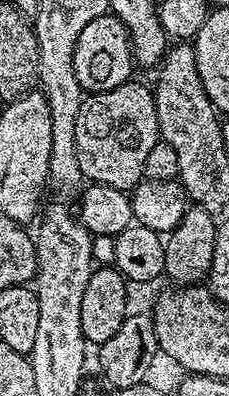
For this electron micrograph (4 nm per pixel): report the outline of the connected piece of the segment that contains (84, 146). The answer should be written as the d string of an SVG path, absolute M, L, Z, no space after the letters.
M127 82L107 92L87 95L76 118L76 162L80 162L83 177L90 184L112 186L124 193L138 187L146 170L148 154L151 153L152 146L160 142L154 93L147 85L145 88L142 84L134 83Z

